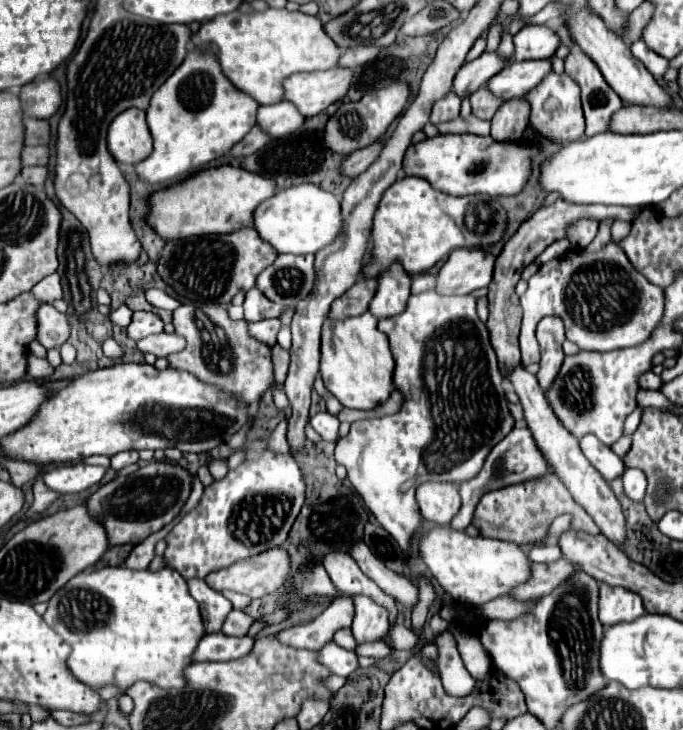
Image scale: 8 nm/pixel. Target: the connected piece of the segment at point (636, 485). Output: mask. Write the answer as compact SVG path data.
M628 468L622 476L624 482L624 494L632 500L632 502L642 502L644 494L646 494L646 480L644 480L644 472L636 470L636 468Z

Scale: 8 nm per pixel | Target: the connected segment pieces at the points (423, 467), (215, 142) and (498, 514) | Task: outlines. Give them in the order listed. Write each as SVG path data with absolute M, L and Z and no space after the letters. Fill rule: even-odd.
M434 290L412 294L406 310L390 318L380 318L378 328L386 332L390 340L390 352L396 362L394 386L404 392L406 402L398 414L354 422L346 442L344 438L336 442L336 462L348 470L348 480L364 498L378 524L386 528L406 552L412 534L420 528L420 512L414 498L420 482L462 482L476 476L492 446L514 428L514 418L508 412L498 360L490 346L488 330L476 314L474 296L438 296Z
M190 50L184 62L180 64L180 68L176 68L176 72L158 88L158 92L150 100L150 106L146 110L146 120L148 120L150 134L154 138L154 150L146 160L134 166L136 176L150 184L162 184L186 176L190 168L198 170L206 166L208 162L220 158L226 150L230 150L238 140L242 140L252 130L256 108L258 104L250 96L244 96L244 92L236 90L226 80L212 52L202 54L198 50Z
M550 474L484 494L480 498L478 506L476 506L472 524L480 530L482 536L498 538L498 540L514 542L514 544L536 546L536 544L544 544L546 542L546 534L548 534L550 522L558 514L564 514L564 512L572 514L572 528L578 528L578 530L590 532L590 534L598 534L598 526L594 524L590 514L582 506L578 506L572 500L572 496L566 490L566 486L558 478L554 478Z

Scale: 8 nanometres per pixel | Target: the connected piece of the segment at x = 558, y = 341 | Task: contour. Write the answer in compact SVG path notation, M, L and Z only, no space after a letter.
M546 316L536 328L536 338L540 344L540 370L536 374L542 388L550 386L550 380L558 374L558 364L562 364L562 342L564 342L564 324L558 316Z

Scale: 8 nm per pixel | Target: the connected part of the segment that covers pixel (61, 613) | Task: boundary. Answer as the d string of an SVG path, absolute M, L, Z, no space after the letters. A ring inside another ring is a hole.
M106 566L100 570L84 570L60 588L48 602L44 620L72 648L68 656L70 672L86 686L118 684L122 690L136 680L148 680L160 688L182 688L184 668L192 662L190 656L204 636L202 618L196 600L188 594L186 580L172 568L162 570L130 570L126 566Z

